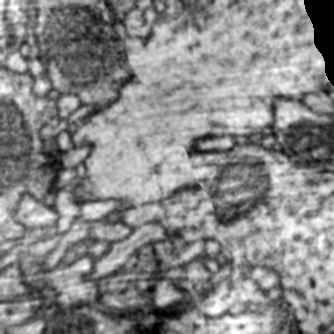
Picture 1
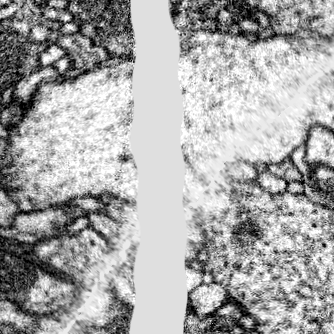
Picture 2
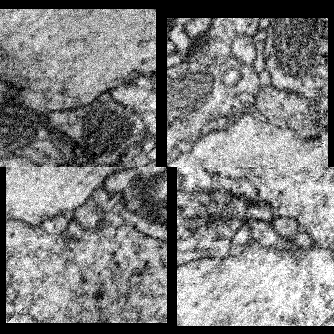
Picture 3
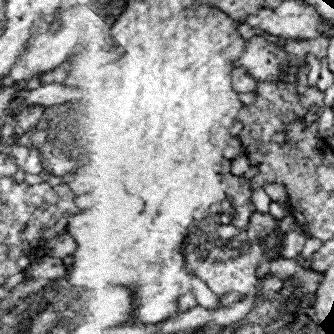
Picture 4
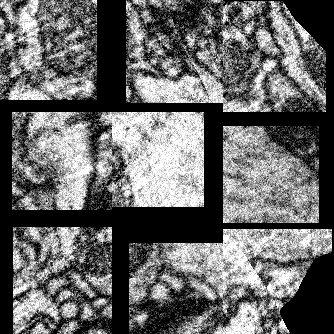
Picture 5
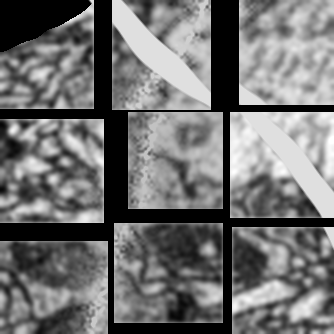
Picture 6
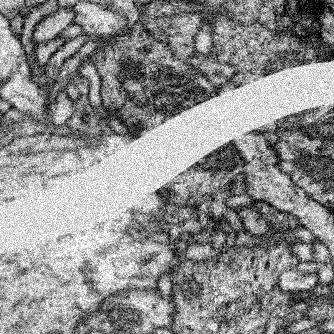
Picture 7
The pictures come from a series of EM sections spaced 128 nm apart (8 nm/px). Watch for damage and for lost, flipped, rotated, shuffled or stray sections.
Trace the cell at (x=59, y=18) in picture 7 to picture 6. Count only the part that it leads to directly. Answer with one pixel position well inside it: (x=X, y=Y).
(x=310, y=303)

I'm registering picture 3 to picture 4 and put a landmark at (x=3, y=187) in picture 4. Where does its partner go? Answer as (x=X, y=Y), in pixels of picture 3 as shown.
(x=57, y=295)

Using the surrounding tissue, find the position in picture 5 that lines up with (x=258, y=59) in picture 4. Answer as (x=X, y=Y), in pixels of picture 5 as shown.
(x=249, y=311)

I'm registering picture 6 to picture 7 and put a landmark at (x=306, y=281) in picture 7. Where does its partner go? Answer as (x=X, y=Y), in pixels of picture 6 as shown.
(x=12, y=138)

